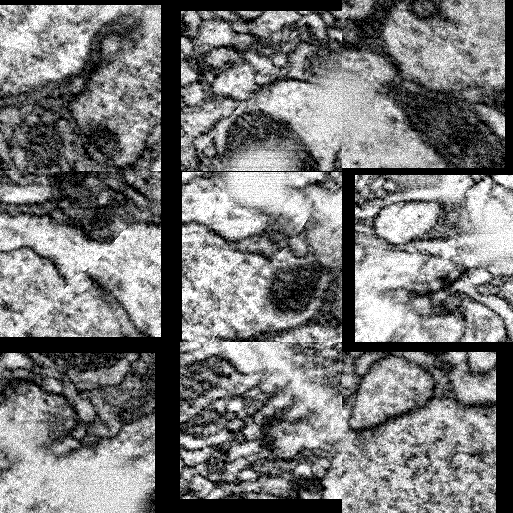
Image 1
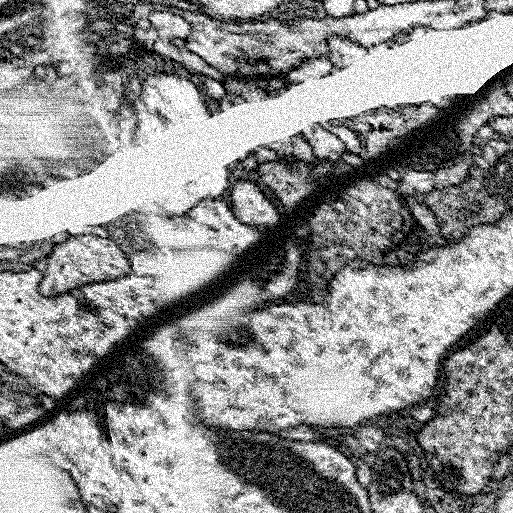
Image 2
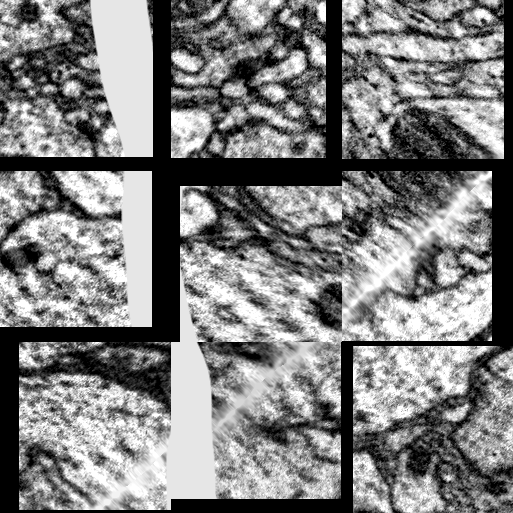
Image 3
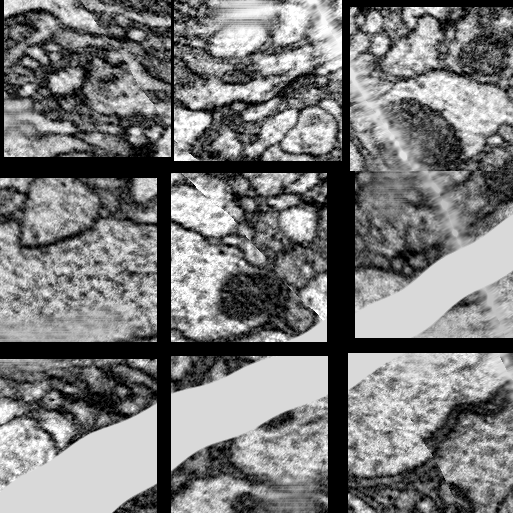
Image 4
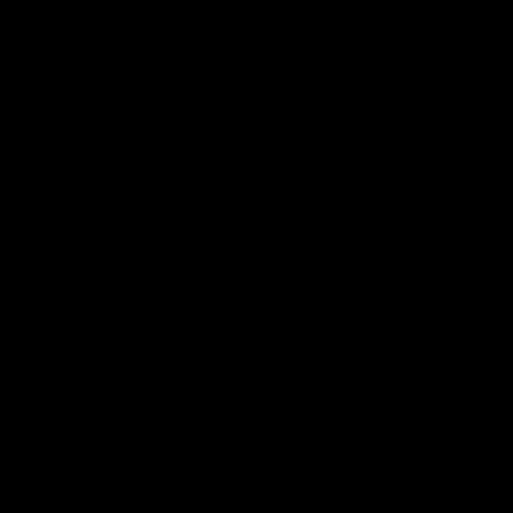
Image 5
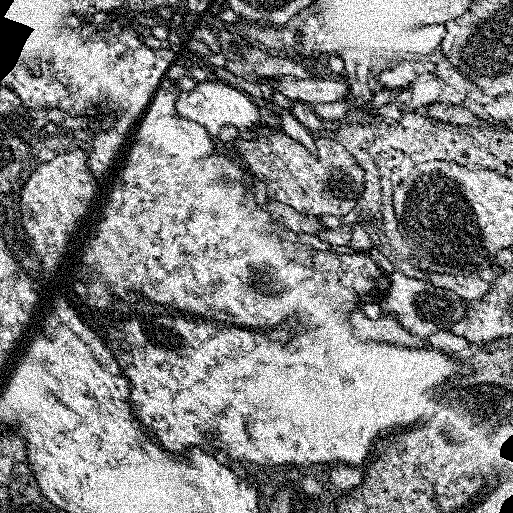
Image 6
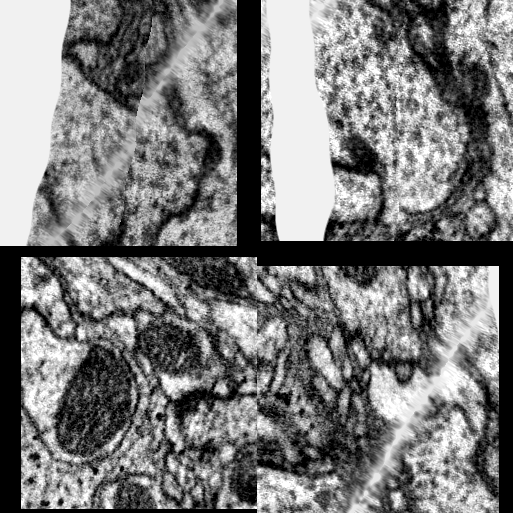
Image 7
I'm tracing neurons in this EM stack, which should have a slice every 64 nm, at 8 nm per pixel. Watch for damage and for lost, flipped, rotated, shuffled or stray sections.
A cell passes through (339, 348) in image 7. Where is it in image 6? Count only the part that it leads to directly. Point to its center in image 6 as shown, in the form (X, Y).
(307, 119)

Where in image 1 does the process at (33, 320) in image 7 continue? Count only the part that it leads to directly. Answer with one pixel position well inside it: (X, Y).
(279, 140)

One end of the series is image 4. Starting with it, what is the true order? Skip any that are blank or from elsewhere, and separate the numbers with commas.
4, 1, 2, 3, 6, 7

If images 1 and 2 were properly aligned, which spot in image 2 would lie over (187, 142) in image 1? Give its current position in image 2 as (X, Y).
(380, 141)

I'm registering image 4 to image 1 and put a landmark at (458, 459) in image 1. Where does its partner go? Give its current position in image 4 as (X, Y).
(127, 278)

